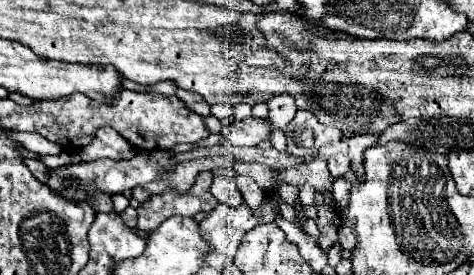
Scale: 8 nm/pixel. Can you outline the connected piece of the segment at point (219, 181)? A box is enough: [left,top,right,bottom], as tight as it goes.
[212,174,242,208]

